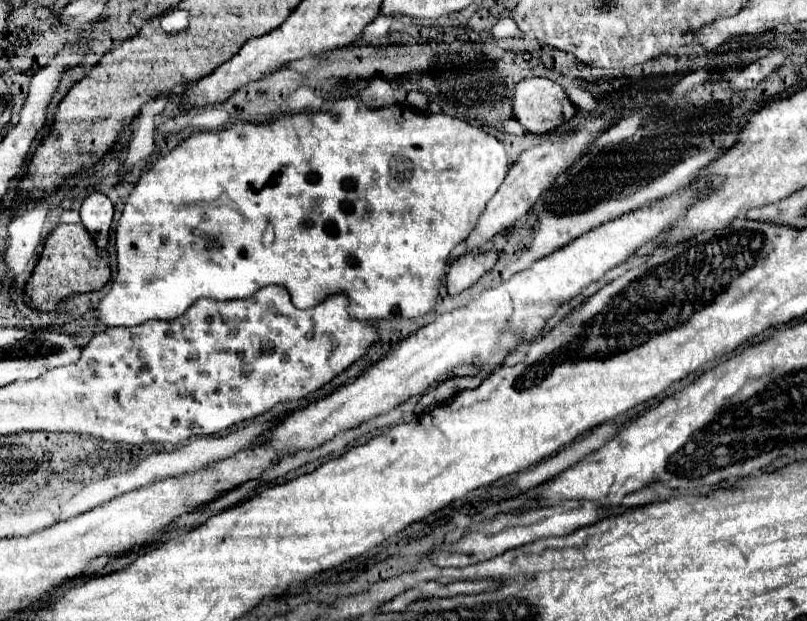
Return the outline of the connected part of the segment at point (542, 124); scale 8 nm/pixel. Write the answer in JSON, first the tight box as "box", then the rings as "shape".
{"box":[513,77,577,135],"shape":[[[541,77],[517,85],[513,107],[517,121],[535,135],[555,131],[577,113],[567,91],[559,83]]]}

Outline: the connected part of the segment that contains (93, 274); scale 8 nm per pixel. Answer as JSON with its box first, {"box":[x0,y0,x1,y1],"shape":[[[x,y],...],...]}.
{"box":[25,225,111,311],"shape":[[[59,225],[45,241],[39,263],[25,285],[25,303],[39,311],[53,311],[53,307],[71,295],[91,293],[105,287],[111,277],[109,261],[99,257],[97,247],[87,229],[77,225]]]}

